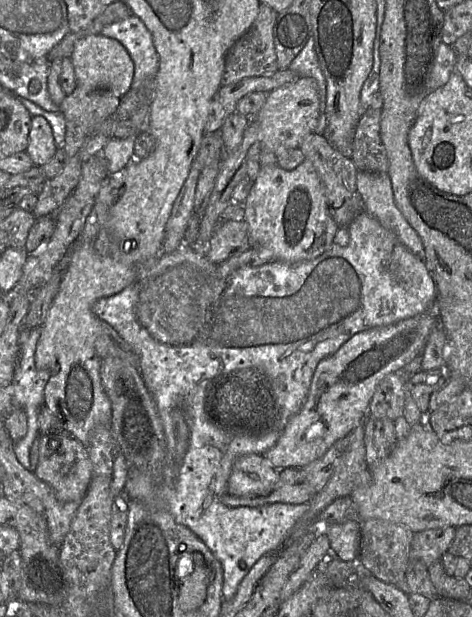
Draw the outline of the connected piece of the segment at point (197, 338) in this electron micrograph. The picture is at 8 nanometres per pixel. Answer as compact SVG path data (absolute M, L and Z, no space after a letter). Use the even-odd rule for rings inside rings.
M367 212L360 214L347 227L347 229L350 234L347 245L342 246L334 242L326 252L313 260L304 260L296 263L271 260L257 267L247 266L239 268L226 278L222 278L218 274L218 264L211 262L207 258L206 252L196 249L191 244L181 244L173 252L161 253L153 261L141 265L138 268L136 280L131 285L127 286L115 295L97 300L92 307L93 312L101 320L109 323L139 357L140 371L144 378L145 385L156 403L163 425L166 453L172 454L176 449L176 436L174 430L174 415L176 414L176 410L180 410L184 414L185 421L190 429L189 447L179 466L175 486L167 486L166 484L161 483L162 500L166 503L166 507L164 509L173 516L177 524L182 524L188 527L196 536L198 536L212 551L215 558L221 563L224 577L223 598L227 601L231 600L235 596L243 578L262 556L279 552L281 547L283 547L287 541L290 532L308 510L308 502L303 504L272 503L260 507L229 507L222 503L220 499L224 494L227 494L228 480L235 461L244 455L264 455L276 444L280 433L287 422L303 406L308 396L311 380L318 363L324 358L333 355L351 337L359 332L363 332L371 328L392 325L404 319L429 313L433 309L436 309L436 285L428 272L423 259L420 259L408 250L402 243L400 243L392 232L383 228L380 223ZM244 369L255 369L264 374L269 380L274 394L276 420L269 429L257 433L237 431L237 428L227 427L218 423L218 421L209 412L207 406L207 398L214 381L220 377Z

